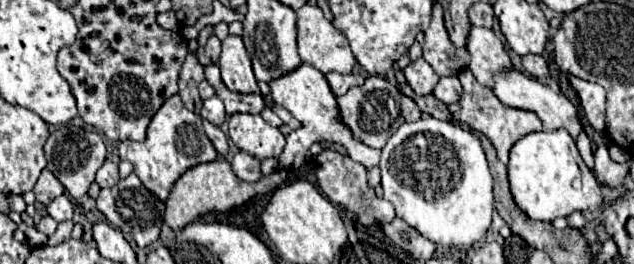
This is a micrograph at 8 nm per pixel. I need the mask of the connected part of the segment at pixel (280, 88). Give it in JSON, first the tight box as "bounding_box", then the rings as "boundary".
{"bounding_box":[269,63,381,169],"boundary":[[[301,63],[297,69],[281,75],[279,79],[269,81],[269,89],[271,89],[273,101],[279,107],[285,107],[303,125],[301,129],[293,131],[293,135],[287,135],[287,145],[285,145],[283,153],[278,157],[278,167],[281,167],[281,169],[301,167],[311,157],[309,147],[313,143],[329,143],[329,141],[345,145],[345,149],[349,151],[349,157],[353,161],[361,163],[367,169],[379,165],[381,149],[373,149],[373,147],[367,147],[363,143],[355,143],[355,139],[351,139],[351,131],[347,131],[347,127],[343,127],[343,123],[339,123],[339,111],[337,111],[335,95],[331,95],[329,83],[327,83],[327,79],[325,79],[325,75],[321,71],[315,71],[315,67],[311,67],[309,63]]]}

